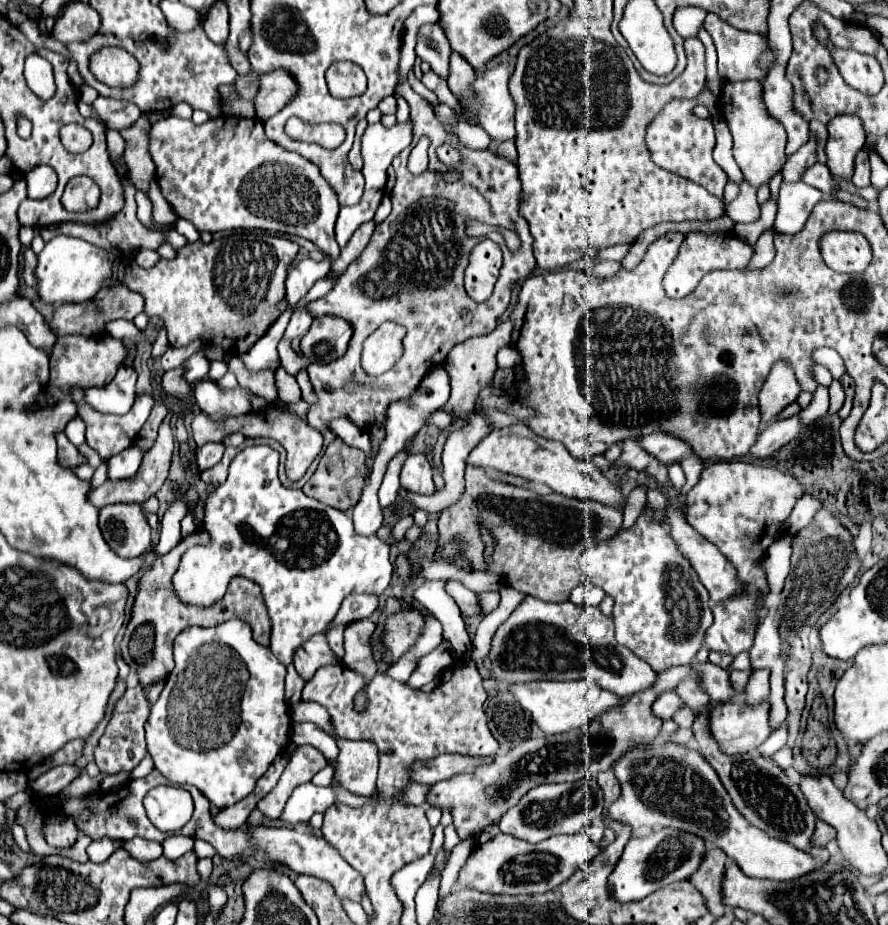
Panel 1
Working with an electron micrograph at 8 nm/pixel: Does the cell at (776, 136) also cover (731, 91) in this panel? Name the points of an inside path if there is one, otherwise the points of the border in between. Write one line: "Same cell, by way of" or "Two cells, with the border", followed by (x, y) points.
Same cell, by way of (753, 115)

